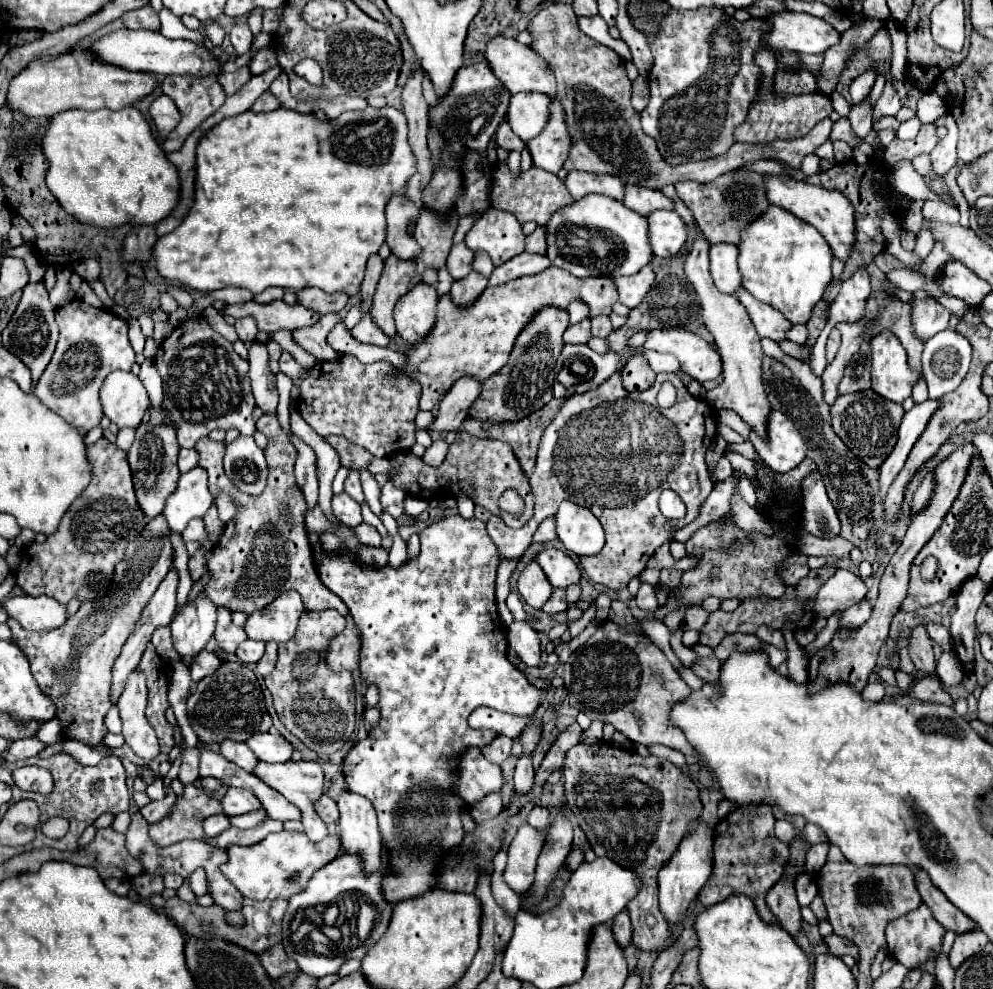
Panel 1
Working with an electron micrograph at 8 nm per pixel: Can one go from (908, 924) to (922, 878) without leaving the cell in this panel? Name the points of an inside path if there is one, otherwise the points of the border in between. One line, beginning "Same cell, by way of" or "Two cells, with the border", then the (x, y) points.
Two cells, with the border (922, 902), (925, 903), (925, 905), (931, 910), (933, 917), (935, 917), (936, 919), (936, 922), (939, 922), (940, 926), (943, 926), (946, 930)

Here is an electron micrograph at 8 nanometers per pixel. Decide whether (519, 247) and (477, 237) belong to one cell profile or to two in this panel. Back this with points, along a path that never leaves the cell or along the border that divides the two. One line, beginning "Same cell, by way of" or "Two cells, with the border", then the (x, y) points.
Same cell, by way of (498, 241)

